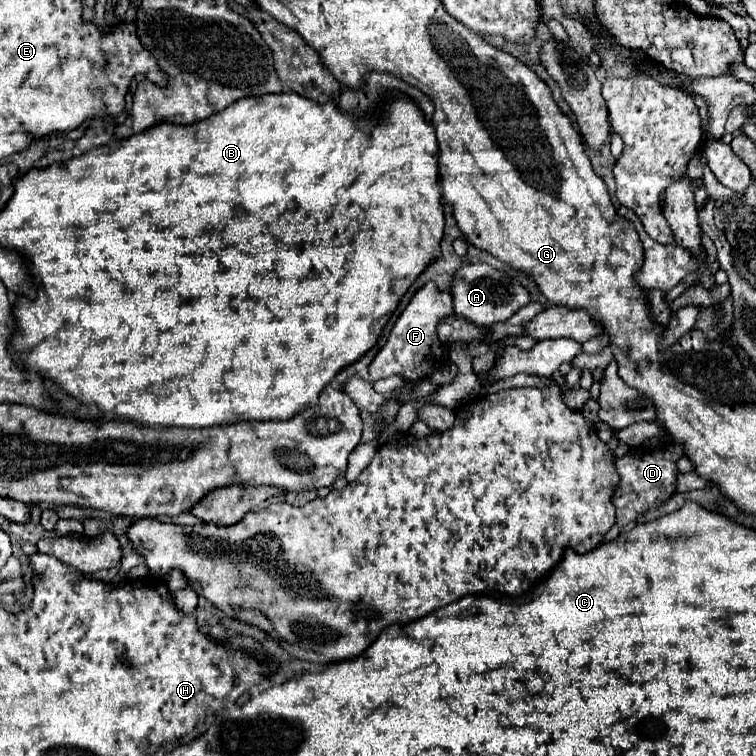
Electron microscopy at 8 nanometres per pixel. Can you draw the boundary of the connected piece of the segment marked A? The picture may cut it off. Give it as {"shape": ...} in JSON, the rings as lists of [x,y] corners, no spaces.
{"shape":[[[486,263],[464,265],[462,269],[458,269],[452,281],[452,295],[458,317],[464,317],[476,325],[486,325],[486,327],[498,321],[508,321],[520,307],[530,303],[530,293],[514,277]]]}

